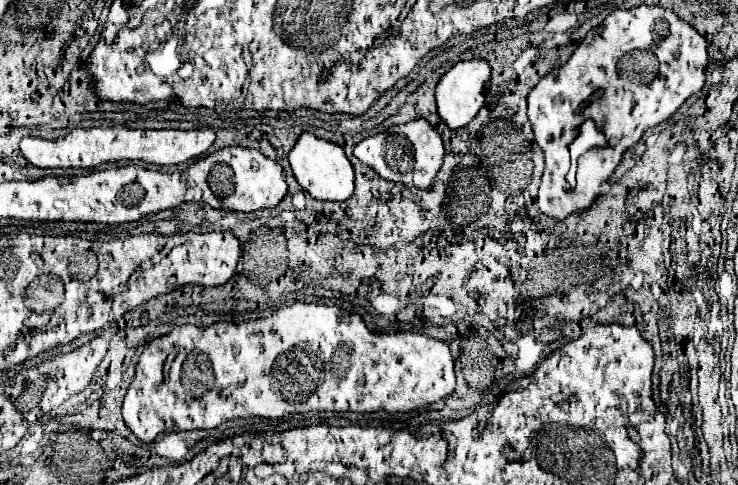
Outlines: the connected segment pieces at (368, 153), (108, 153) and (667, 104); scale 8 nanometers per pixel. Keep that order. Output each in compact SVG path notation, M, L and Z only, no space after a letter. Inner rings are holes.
M423 118L389 126L385 132L373 134L355 146L355 156L363 164L371 166L381 178L391 182L401 182L407 186L417 186L417 188L427 188L433 182L435 174L441 168L443 152L445 148L441 136Z
M123 126L113 128L77 128L59 140L23 138L21 152L37 168L95 168L105 162L143 160L151 164L181 164L197 158L209 150L215 140L211 130L129 130Z
M643 4L643 6L631 8L631 10L617 10L617 12L609 14L609 16L601 22L601 26L593 28L593 30L587 34L587 38L577 46L577 50L571 54L571 58L569 58L563 66L551 70L547 76L543 76L543 78L539 80L539 84L537 84L537 86L529 92L529 96L527 96L527 116L529 116L531 128L533 128L535 140L537 140L539 148L541 148L543 154L545 154L545 170L543 170L543 178L541 178L541 186L539 186L539 194L537 194L537 204L539 204L539 208L541 208L541 212L545 212L547 216L565 220L571 212L581 210L581 208L587 208L587 206L591 204L591 200L595 200L595 198L599 196L601 184L613 174L613 170L615 170L617 164L621 162L621 154L623 154L627 148L631 148L631 146L639 140L639 136L643 134L643 130L665 122L689 96L693 96L695 92L699 92L699 90L703 88L703 84L705 84L705 68L707 68L707 62L709 62L709 60L707 60L707 42L705 42L705 38L699 36L699 32L697 32L691 24L683 22L673 10L667 10L667 8L661 8L661 6L645 6L645 4ZM585 120L599 120L599 122L603 120L609 146L593 148L593 150L589 150L587 154L583 154L583 156L577 160L577 186L571 188L569 182L567 182L567 178L565 178L567 172L569 172L569 144L577 138L577 128L579 128L579 124L583 124Z

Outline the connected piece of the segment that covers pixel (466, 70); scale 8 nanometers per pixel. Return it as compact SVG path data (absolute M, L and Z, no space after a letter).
M467 60L467 62L457 62L437 82L437 88L435 88L437 114L451 130L467 126L475 118L479 108L483 106L485 92L487 92L487 82L489 82L489 72L491 72L491 68L485 60Z

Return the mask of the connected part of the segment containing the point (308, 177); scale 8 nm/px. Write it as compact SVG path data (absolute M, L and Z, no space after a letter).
M303 132L297 138L293 150L289 152L289 162L291 162L293 176L297 178L297 182L303 186L303 190L311 198L341 202L341 200L347 200L353 194L353 188L355 188L355 184L353 184L353 166L347 160L341 146Z

